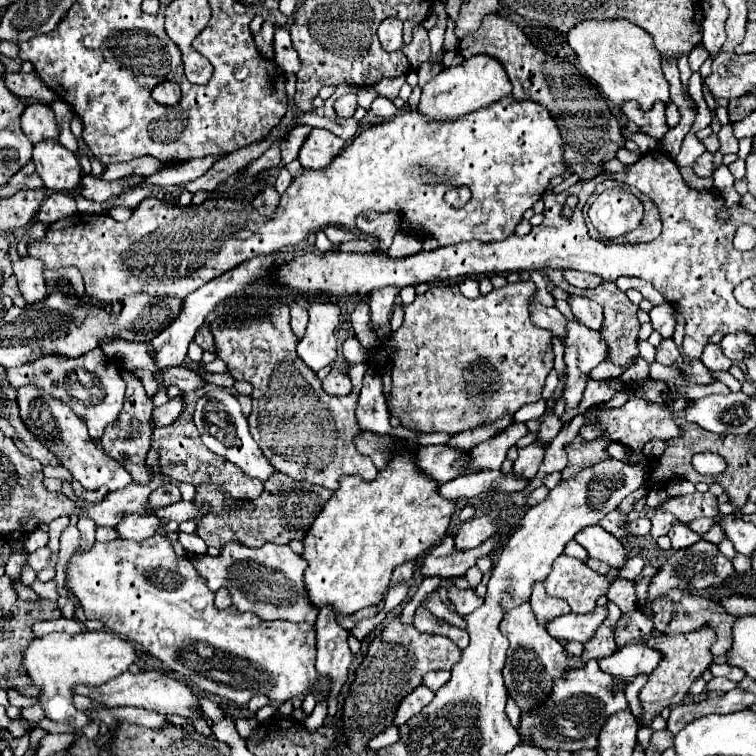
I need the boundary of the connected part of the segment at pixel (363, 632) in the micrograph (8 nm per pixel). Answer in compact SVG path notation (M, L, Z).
M378 612L374 618L364 618L350 634L354 634L358 640L364 640L372 630L376 630L378 628L378 624L382 624L384 622L384 618L386 618L386 614L384 612Z

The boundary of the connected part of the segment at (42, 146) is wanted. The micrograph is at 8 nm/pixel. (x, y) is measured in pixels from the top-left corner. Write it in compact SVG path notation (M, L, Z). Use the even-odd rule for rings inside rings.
M44 140L34 146L36 172L48 190L70 190L80 184L82 168L74 152L58 140Z

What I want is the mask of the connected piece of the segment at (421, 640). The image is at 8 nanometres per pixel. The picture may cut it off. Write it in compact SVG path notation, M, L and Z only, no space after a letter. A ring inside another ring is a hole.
M400 616L388 620L378 636L372 638L348 694L344 696L342 730L348 750L354 754L368 750L368 742L392 724L398 702L422 684L424 674L432 670L452 670L452 666L460 660L460 652L462 650L446 636L420 632L412 624L404 624Z

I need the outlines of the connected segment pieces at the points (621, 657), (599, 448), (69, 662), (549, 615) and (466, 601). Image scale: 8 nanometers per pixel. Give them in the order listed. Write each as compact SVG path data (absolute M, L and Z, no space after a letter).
M632 642L616 650L612 656L600 660L600 668L608 674L624 678L626 682L632 682L636 674L650 674L658 660L662 660L658 650L648 648L646 642Z
M578 434L574 442L568 444L568 464L562 470L562 478L576 476L580 470L588 466L594 466L602 460L610 460L608 444L612 444L612 440L606 440L606 436L601 436L594 442L584 442L582 436Z
M52 632L42 638L34 638L24 652L24 668L32 684L40 690L38 704L52 722L64 722L74 728L82 728L90 722L84 712L74 708L74 688L76 686L96 686L120 676L136 660L136 648L118 634L100 632L80 632L76 636L66 632Z
M534 584L534 592L530 596L530 606L532 606L532 612L538 620L538 624L546 626L546 622L554 620L554 616L562 616L562 614L568 614L570 612L570 606L566 604L566 600L562 598L552 598L544 592L544 584Z
M456 586L448 590L448 598L450 598L450 602L454 602L460 616L466 616L466 614L474 612L484 602L480 596L476 596L474 590L460 590Z

